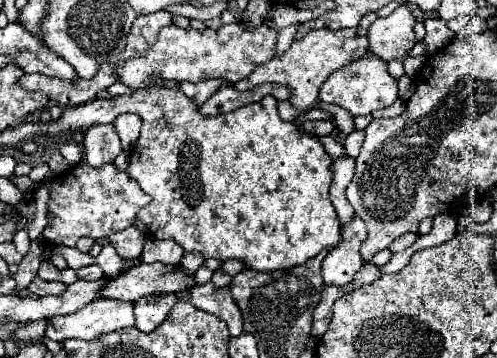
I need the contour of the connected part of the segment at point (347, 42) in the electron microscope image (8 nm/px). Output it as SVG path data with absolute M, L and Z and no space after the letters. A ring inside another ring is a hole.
M329 27L311 29L299 41L293 41L291 47L283 55L277 55L271 61L255 67L255 71L249 77L241 79L233 87L237 91L247 91L247 89L253 89L255 85L261 85L261 83L289 85L291 87L291 103L293 103L293 107L295 109L307 109L309 105L313 105L317 101L319 87L323 85L323 81L333 71L349 65L351 61L359 59L359 57L365 57L367 51L369 51L367 37L357 35L357 29L337 29L337 31L333 31Z

